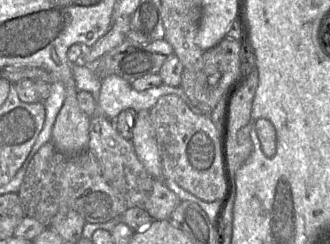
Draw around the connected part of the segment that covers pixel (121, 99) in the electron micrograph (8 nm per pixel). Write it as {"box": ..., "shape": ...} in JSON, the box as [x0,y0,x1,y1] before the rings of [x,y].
{"box":[96,75,203,121],"shape":[[[109,75],[101,79],[100,93],[96,104],[96,114],[113,121],[125,109],[133,109],[136,113],[150,110],[165,95],[176,95],[196,114],[203,114],[184,93],[182,88],[160,85],[142,92],[133,90],[126,80],[117,75]]]}

